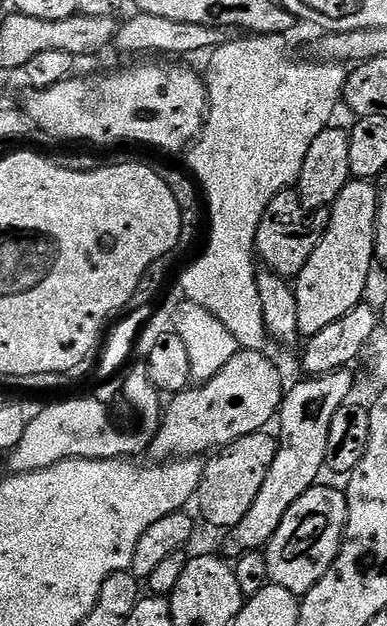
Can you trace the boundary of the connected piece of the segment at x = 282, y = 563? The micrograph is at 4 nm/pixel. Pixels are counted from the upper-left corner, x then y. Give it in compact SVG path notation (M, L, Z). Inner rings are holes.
M318 484L303 492L303 496L299 496L299 500L287 508L287 516L279 520L275 536L271 536L268 546L264 547L270 583L279 588L287 588L287 592L298 596L315 588L317 581L329 571L341 551L345 521L348 519L349 509L344 489L336 490L333 486Z

